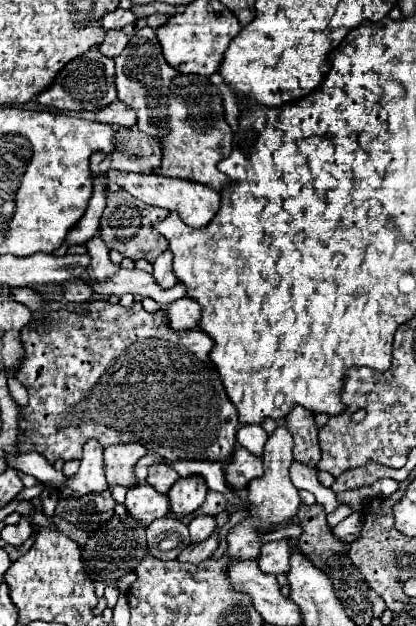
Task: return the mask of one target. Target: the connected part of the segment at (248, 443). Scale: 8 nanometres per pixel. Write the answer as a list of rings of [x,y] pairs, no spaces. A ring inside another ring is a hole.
[[[241,426],[237,432],[237,442],[239,446],[243,446],[245,450],[249,450],[251,454],[263,456],[263,444],[265,444],[265,436],[267,432],[261,426]],[[253,438],[261,438],[261,442],[255,446]]]

